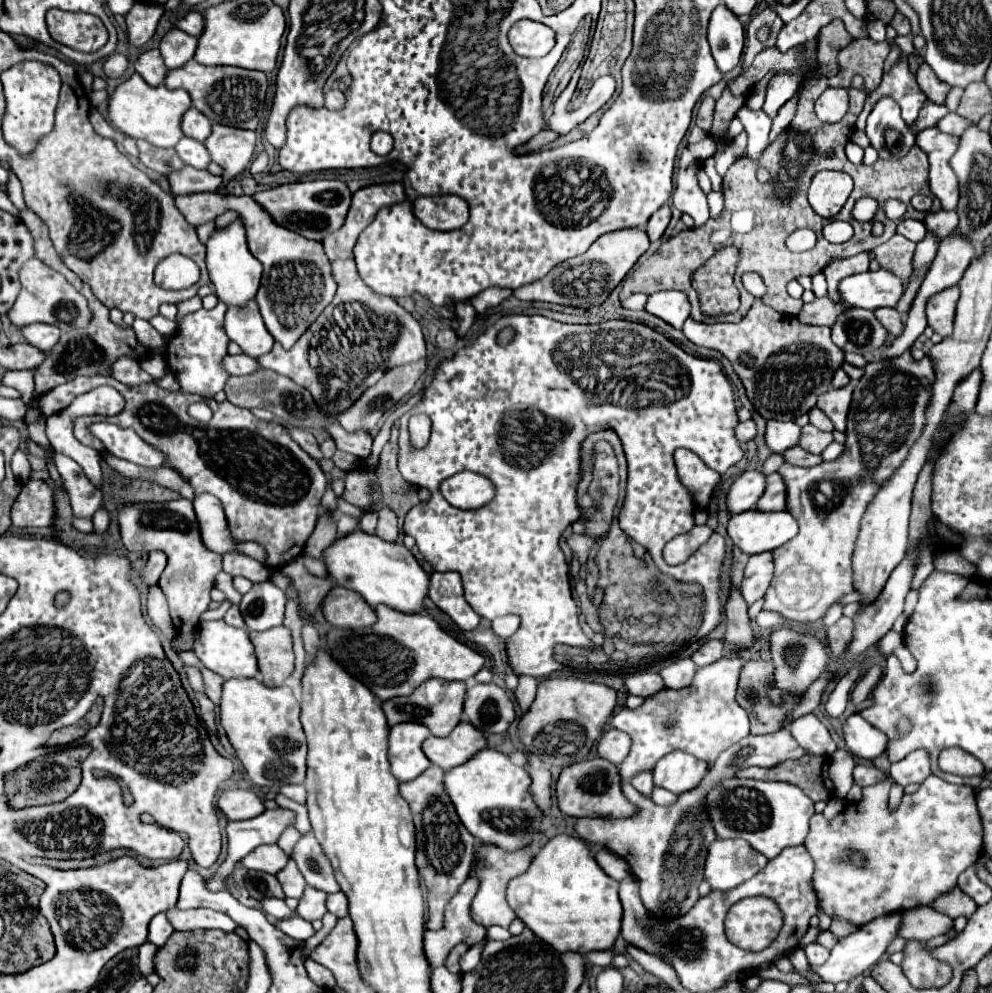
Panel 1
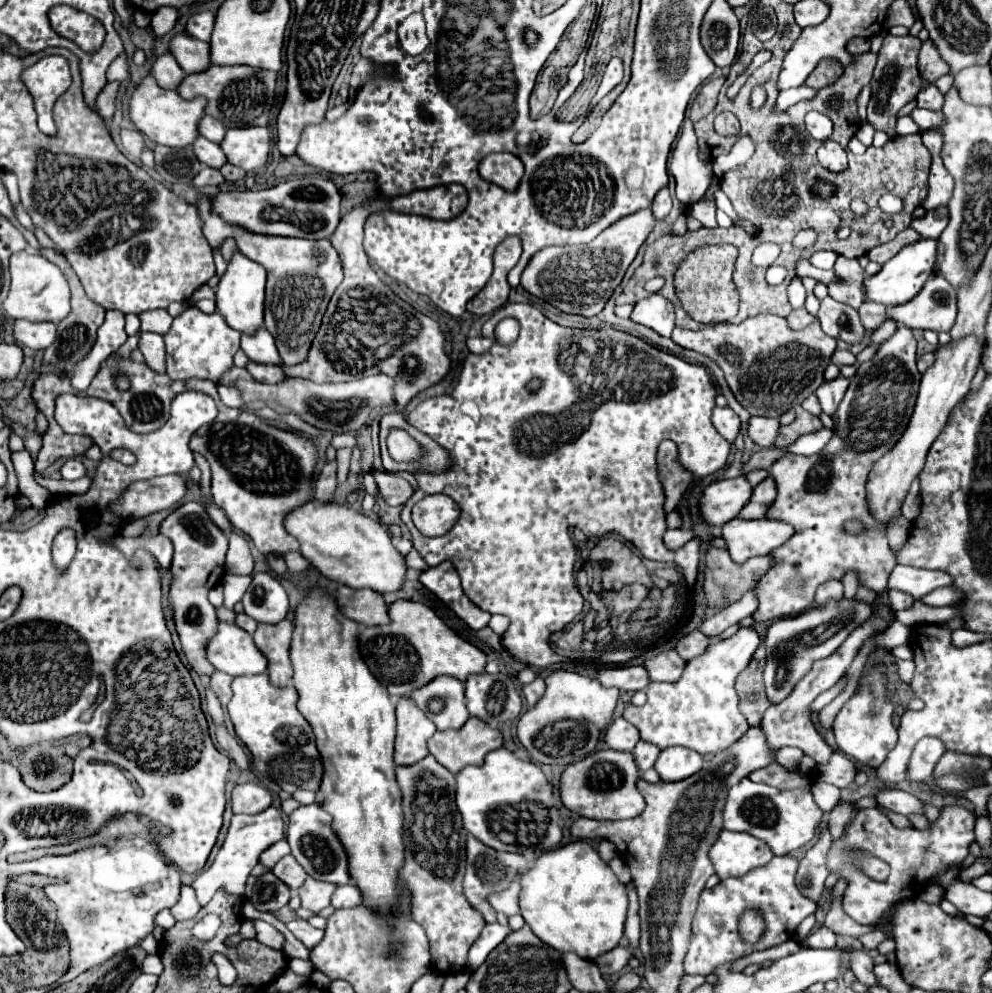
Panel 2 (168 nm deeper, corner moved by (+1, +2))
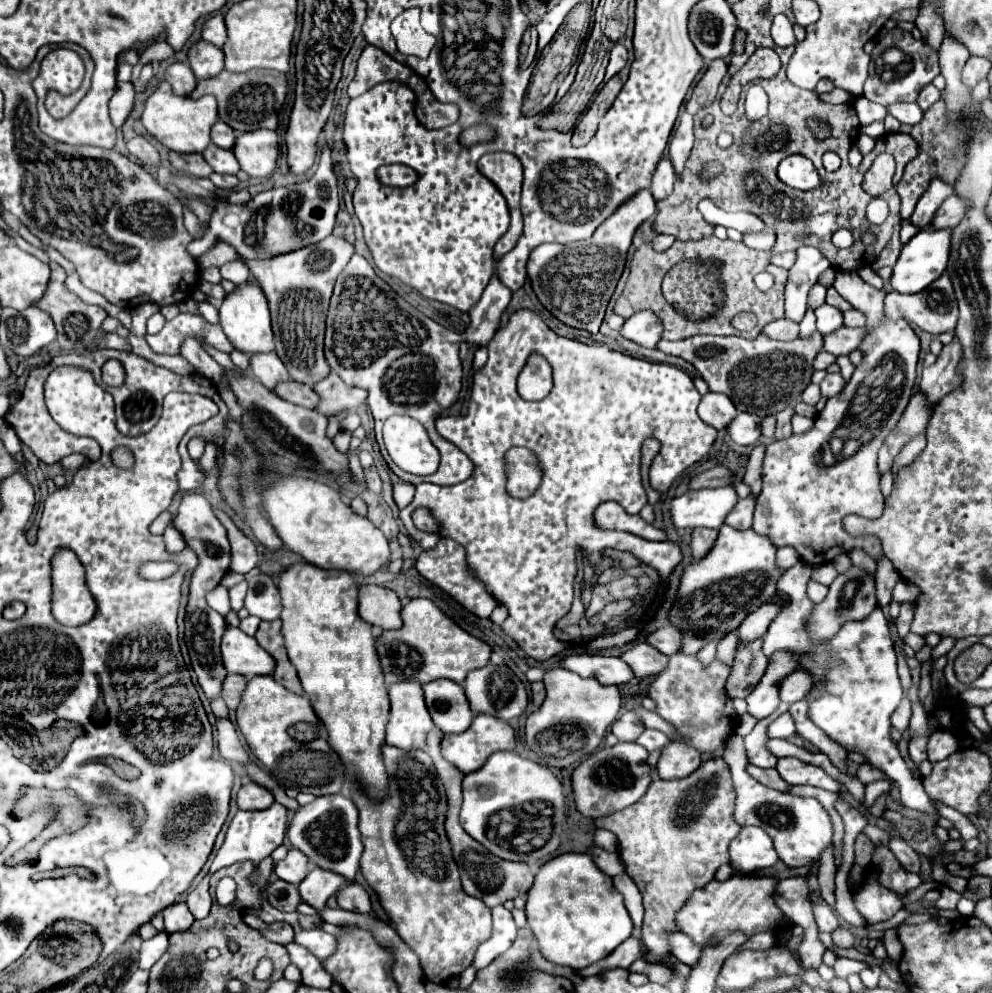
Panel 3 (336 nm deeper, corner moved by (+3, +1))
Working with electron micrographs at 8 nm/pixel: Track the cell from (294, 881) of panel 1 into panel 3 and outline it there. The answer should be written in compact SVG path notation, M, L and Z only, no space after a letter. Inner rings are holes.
M290 850L288 856L274 866L274 872L284 882L300 884L308 876L310 864L308 864L308 858L304 858L304 854L300 854L300 850Z

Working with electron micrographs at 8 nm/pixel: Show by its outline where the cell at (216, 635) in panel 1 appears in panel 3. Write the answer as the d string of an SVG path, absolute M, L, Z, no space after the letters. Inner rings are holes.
M228 626L222 636L222 660L230 674L242 674L246 678L272 674L276 668L276 660L256 642L256 638L232 626Z

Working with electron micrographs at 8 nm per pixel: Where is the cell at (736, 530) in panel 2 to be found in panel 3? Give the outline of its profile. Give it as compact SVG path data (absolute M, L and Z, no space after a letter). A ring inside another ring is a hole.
M724 524L710 554L698 564L684 568L674 606L668 612L668 622L682 634L718 642L728 632L736 632L750 612L778 592L776 582L780 574L784 570L776 566L776 546L766 536L758 536L754 530L734 530Z

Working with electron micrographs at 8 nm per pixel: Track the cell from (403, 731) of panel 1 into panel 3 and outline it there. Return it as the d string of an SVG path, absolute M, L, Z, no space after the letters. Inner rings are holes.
M398 682L388 688L390 722L386 726L386 742L402 750L422 750L434 722L426 710L424 690L420 682Z

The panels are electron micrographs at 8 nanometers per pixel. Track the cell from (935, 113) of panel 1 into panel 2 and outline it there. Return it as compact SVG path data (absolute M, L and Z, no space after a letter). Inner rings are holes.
M926 85L926 87L916 95L916 101L918 101L918 107L922 107L922 109L940 111L940 109L942 109L944 95L938 91L936 85Z

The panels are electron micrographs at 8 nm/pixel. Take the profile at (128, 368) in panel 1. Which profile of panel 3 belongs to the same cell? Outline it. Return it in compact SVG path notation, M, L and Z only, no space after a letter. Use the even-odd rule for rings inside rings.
M152 302L144 304L144 306L136 306L132 308L132 328L130 332L138 334L138 336L146 336L146 322L152 314L156 314L160 308L152 306Z

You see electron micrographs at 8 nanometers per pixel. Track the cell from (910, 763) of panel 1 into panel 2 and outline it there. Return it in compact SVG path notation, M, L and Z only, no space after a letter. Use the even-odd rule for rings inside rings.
M924 737L918 741L918 745L912 751L906 779L914 783L924 783L930 775L938 759L944 755L944 745L936 737Z

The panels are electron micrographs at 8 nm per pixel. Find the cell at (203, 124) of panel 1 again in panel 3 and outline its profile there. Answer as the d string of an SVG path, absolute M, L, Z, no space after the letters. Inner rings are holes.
M218 120L212 126L212 142L218 144L220 148L224 148L224 150L232 150L232 146L236 142L236 132L228 124L224 124L224 122Z

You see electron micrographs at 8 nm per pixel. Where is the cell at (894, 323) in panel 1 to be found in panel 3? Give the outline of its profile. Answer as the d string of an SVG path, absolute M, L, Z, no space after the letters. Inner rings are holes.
M854 308L842 312L842 316L844 316L844 326L850 326L850 328L862 328L864 322L866 322L864 314L858 312L858 310L854 310Z

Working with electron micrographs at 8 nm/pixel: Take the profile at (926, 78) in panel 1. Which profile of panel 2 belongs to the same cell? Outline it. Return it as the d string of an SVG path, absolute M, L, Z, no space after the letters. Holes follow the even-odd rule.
M932 41L922 43L920 55L918 55L918 71L922 73L922 79L926 83L936 83L938 77L942 77L950 71L948 65L942 61L938 49L932 45Z

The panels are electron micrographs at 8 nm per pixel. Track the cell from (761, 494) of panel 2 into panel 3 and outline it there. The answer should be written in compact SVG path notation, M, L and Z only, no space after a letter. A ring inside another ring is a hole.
M748 496L744 500L738 500L738 504L732 508L732 512L728 514L728 518L724 522L728 526L736 528L736 530L748 530L748 528L752 528L754 504L756 504L756 498L752 498L752 496Z

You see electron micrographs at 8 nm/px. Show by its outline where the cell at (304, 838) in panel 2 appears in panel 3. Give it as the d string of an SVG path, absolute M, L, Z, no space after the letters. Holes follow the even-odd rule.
M342 794L318 796L314 802L300 806L294 812L288 838L294 848L310 858L310 866L320 866L342 874L346 880L354 880L360 868L362 840L358 832L358 810L350 798Z

